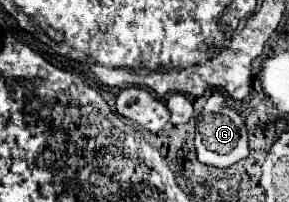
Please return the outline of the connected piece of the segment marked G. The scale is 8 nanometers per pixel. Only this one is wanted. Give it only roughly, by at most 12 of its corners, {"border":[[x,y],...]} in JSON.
{"border":[[221,91],[197,117],[203,165],[227,169],[249,155],[247,129]]}

